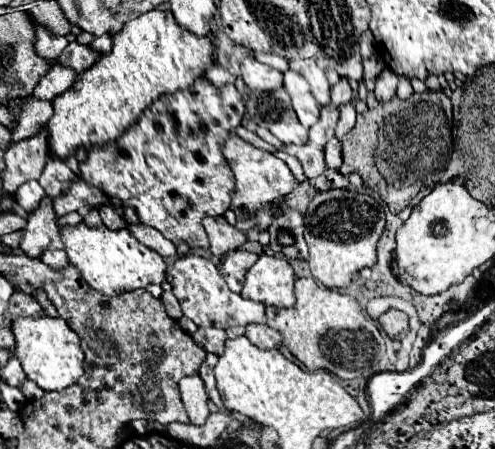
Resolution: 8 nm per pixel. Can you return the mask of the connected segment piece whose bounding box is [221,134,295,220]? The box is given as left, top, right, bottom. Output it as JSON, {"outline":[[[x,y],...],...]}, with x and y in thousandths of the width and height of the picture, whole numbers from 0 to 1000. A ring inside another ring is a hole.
{"outline":[[[467,298],[446,334],[451,334],[459,365],[467,370],[471,388],[475,388],[475,432],[467,445],[467,468],[479,477],[483,490],[511,481],[527,459],[568,445],[596,419],[592,388],[572,356],[556,352],[552,343],[543,343],[535,334],[515,330],[511,321],[487,312],[479,298]]]}

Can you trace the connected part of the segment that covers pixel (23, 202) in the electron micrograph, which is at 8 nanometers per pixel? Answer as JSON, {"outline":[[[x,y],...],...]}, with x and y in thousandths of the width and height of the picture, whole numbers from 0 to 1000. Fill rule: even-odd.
{"outline":[[[63,401],[63,405],[51,405],[46,414],[38,414],[38,423],[30,432],[30,450],[38,459],[46,459],[55,472],[63,472],[63,468],[71,468],[71,459],[79,459],[87,437],[91,437],[91,423],[79,414],[75,401]]]}

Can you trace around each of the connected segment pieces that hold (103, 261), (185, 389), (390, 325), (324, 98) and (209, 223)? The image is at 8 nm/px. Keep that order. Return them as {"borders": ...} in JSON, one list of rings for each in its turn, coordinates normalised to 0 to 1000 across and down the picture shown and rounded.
{"borders":[[[[172,494],[152,503],[123,503],[123,530],[131,539],[131,561],[139,584],[160,597],[172,628],[212,659],[248,655],[261,646],[293,641],[301,633],[325,633],[333,624],[333,584],[329,575],[289,548],[273,526],[261,521],[257,508],[248,512],[220,512],[216,503],[180,508]]],[[[390,833],[390,837],[366,842],[362,869],[366,869],[374,913],[378,913],[382,931],[386,931],[386,944],[406,949],[414,940],[414,931],[422,927],[422,909],[418,909],[422,882],[414,873],[414,855],[410,855],[406,837]]],[[[790,686],[778,699],[766,704],[766,722],[774,726],[774,735],[782,739],[786,753],[794,757],[810,757],[822,739],[826,739],[826,717],[822,717],[822,699]]],[[[592,134],[584,138],[588,156],[612,165],[628,192],[628,205],[636,214],[636,223],[653,236],[653,232],[665,232],[669,218],[665,218],[665,183],[661,183],[661,169],[657,160],[636,143],[636,134]]],[[[451,481],[446,486],[410,486],[410,503],[426,539],[426,561],[434,570],[451,570],[463,557],[479,557],[483,548],[499,539],[499,521],[479,512],[475,503],[463,503]]]]}

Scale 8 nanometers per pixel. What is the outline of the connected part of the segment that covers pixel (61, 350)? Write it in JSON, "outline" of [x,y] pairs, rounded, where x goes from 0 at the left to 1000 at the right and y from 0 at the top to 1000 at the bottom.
{"outline":[[[34,708],[26,717],[26,744],[34,762],[30,793],[38,797],[55,842],[79,855],[91,873],[127,869],[168,837],[168,780],[160,766],[160,748],[139,731],[127,708]]]}

